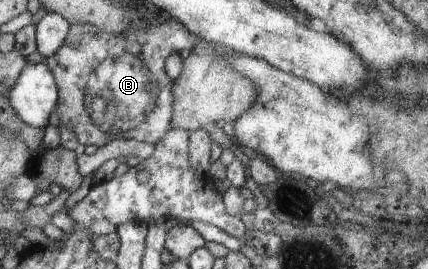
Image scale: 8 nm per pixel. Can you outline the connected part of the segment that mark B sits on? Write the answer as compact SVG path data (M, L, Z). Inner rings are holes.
M168 20L145 26L141 30L125 30L121 34L103 32L91 24L70 24L69 32L63 46L45 62L53 74L59 98L57 106L51 112L48 126L60 126L72 129L79 144L87 146L105 146L115 138L135 139L139 142L159 142L163 134L171 129L173 118L173 79L165 72L165 60L171 52L182 51L184 47L193 46L199 36L191 34L181 22Z

